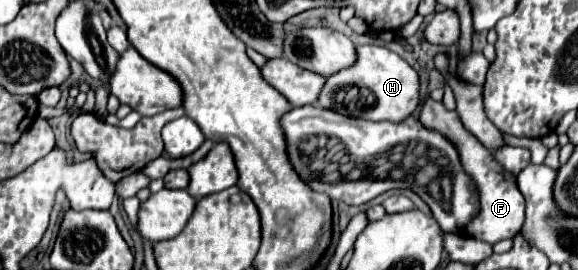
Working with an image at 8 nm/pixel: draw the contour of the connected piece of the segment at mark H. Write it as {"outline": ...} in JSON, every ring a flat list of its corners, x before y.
{"outline":[[358,46,356,66,340,70,326,80,326,86,318,98,318,106,372,122,402,122,420,108,420,78,406,60,386,46]]}

